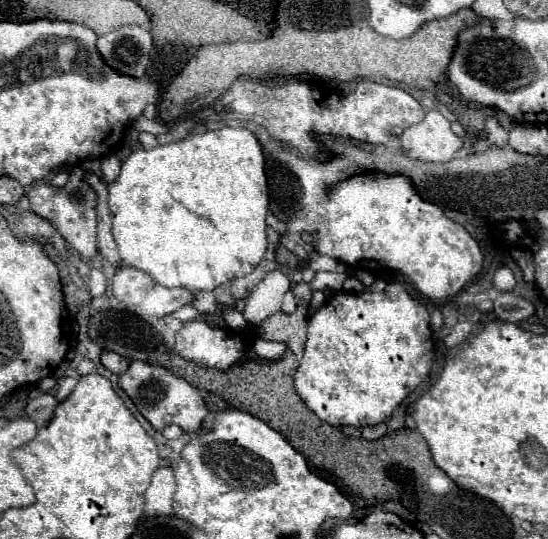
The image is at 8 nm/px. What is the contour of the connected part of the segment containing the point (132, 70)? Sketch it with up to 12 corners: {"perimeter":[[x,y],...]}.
{"perimeter":[[124,25],[98,37],[102,57],[132,77],[150,63],[152,35]]}

